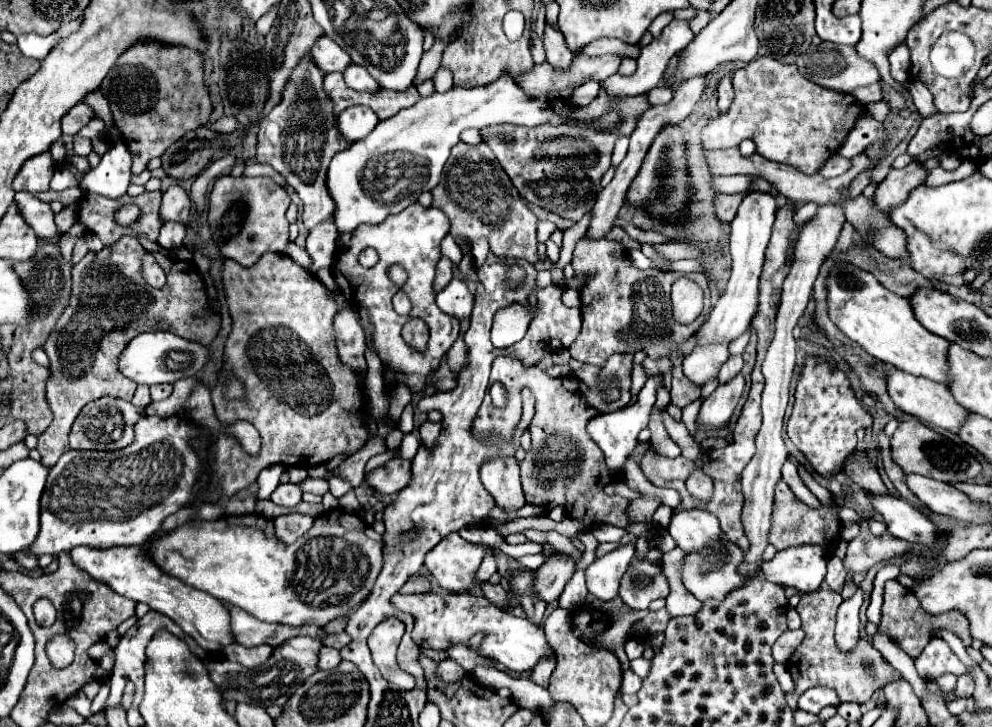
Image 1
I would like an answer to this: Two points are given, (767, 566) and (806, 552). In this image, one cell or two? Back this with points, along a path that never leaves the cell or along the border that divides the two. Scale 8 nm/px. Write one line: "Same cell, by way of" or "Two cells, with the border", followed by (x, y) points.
Same cell, by way of (789, 557)

